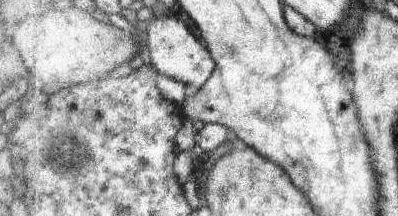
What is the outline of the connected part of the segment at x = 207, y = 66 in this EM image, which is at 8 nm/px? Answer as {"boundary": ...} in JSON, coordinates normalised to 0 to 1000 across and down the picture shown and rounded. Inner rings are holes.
{"boundary":[[[435,74],[394,79],[382,102],[369,97],[367,106],[372,167],[369,181],[362,181],[362,194],[374,222],[374,259],[379,259],[382,292],[397,333],[442,361],[470,389],[470,398],[487,403],[492,417],[508,412],[543,329],[543,269],[530,259],[530,236],[520,231],[520,213],[480,148],[480,130],[460,93],[450,93]]]}

